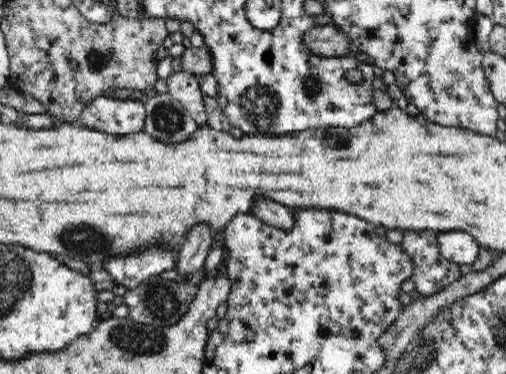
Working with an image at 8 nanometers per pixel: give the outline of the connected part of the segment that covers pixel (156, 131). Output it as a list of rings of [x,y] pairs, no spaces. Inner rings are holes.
[[[168,93],[154,95],[144,101],[144,131],[154,139],[166,139],[166,143],[182,143],[198,128],[198,123]]]

